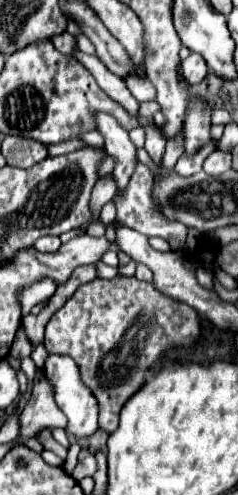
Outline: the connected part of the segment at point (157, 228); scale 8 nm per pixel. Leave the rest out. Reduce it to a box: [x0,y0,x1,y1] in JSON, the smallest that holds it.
[113,164,187,250]

